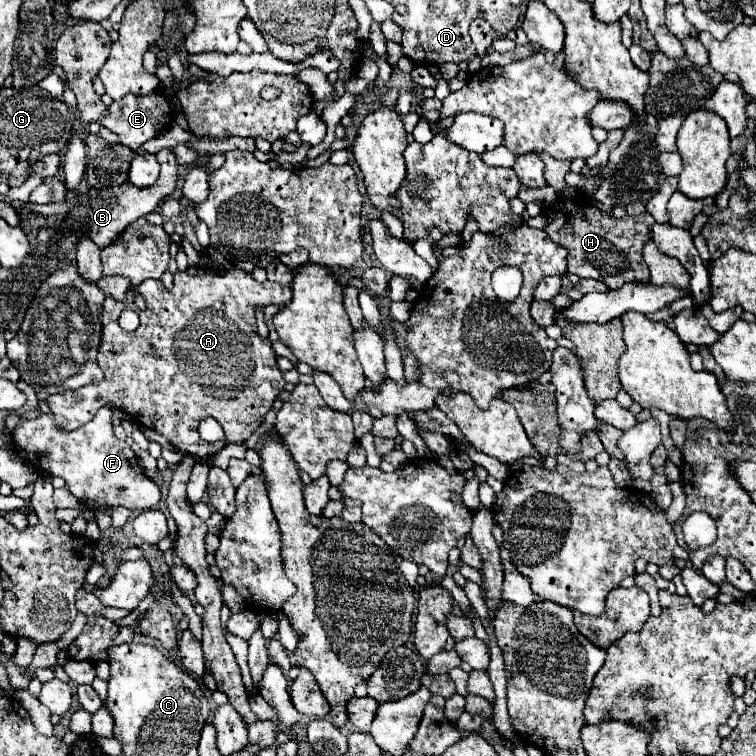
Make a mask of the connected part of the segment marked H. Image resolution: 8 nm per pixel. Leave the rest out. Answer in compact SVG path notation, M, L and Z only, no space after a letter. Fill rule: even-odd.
M539 154L545 162L545 180L547 186L555 188L557 200L549 208L549 218L543 228L547 238L567 248L569 256L569 272L577 274L579 278L593 278L601 280L609 290L619 290L627 282L649 282L649 268L643 260L643 244L649 240L649 226L655 224L649 212L641 216L623 216L615 218L613 214L599 212L591 204L589 198L581 198L581 194L565 182L565 174L571 170L571 160L555 160L553 156ZM631 266L631 268L627 268Z

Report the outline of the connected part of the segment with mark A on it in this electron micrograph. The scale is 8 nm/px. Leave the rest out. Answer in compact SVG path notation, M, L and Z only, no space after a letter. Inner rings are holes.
M197 266L197 268L187 268L187 270L183 270L183 272L175 272L175 284L173 284L171 290L167 290L167 288L163 286L161 280L145 280L143 284L139 284L139 288L129 288L129 290L127 290L127 296L125 296L123 300L117 300L117 298L113 298L113 296L107 296L107 298L105 298L105 308L103 308L103 314L101 314L101 322L103 322L101 348L99 348L99 354L97 354L97 362L99 362L99 366L101 366L101 370L103 370L103 374L105 374L105 380L99 382L99 384L93 384L93 386L85 386L85 388L73 390L73 392L59 392L59 394L53 394L47 402L49 402L51 412L55 414L57 426L59 426L61 430L75 430L75 428L83 426L85 422L89 422L101 406L105 406L105 404L111 402L113 406L117 406L117 408L125 410L129 416L133 416L133 420L139 422L141 426L147 426L147 428L151 428L151 430L163 434L163 436L165 436L177 450L181 450L181 452L189 452L189 454L195 454L195 456L209 456L209 454L219 452L219 450L221 450L225 444L229 444L229 442L239 442L239 444L241 444L241 442L247 442L249 436L259 428L263 416L269 412L269 408L273 406L275 398L279 396L279 392L281 392L283 386L285 386L283 374L279 372L277 362L275 362L277 356L275 356L275 352L273 352L273 348L271 348L271 342L269 342L269 340L261 340L261 338L257 336L255 308L263 308L263 306L269 306L269 304L287 304L287 302L291 300L291 296L293 296L293 292L291 292L289 286L275 284L275 282L271 282L271 280L257 282L251 274L247 274L247 272L243 272L241 268L235 268L235 266L229 266L229 268L199 268L199 266ZM135 292L141 294L141 296L145 298L147 310L145 310L145 312L137 312L139 318L141 318L141 326L139 326L135 332L125 332L125 330L119 326L119 316L121 316L121 312L123 312L125 308L135 310L135 304L133 304ZM207 416L213 416L213 418L219 420L219 424L223 426L223 430L225 430L225 440L223 440L223 442L205 442L205 440L199 438L197 426L199 426L199 422L201 422L203 418L207 418Z

